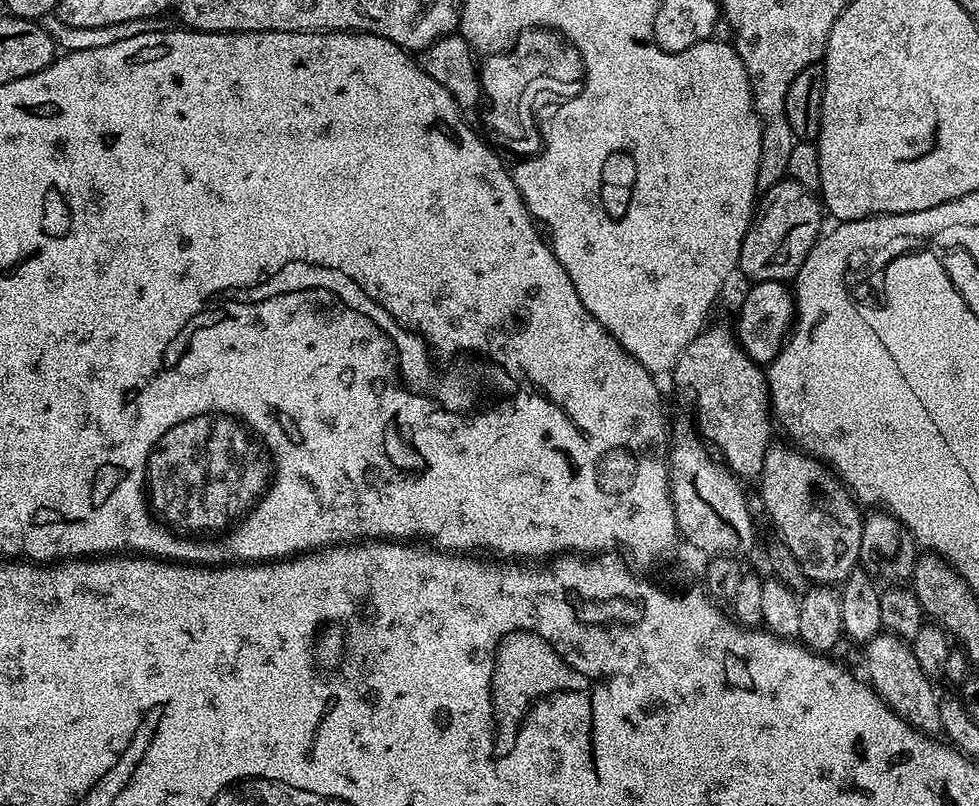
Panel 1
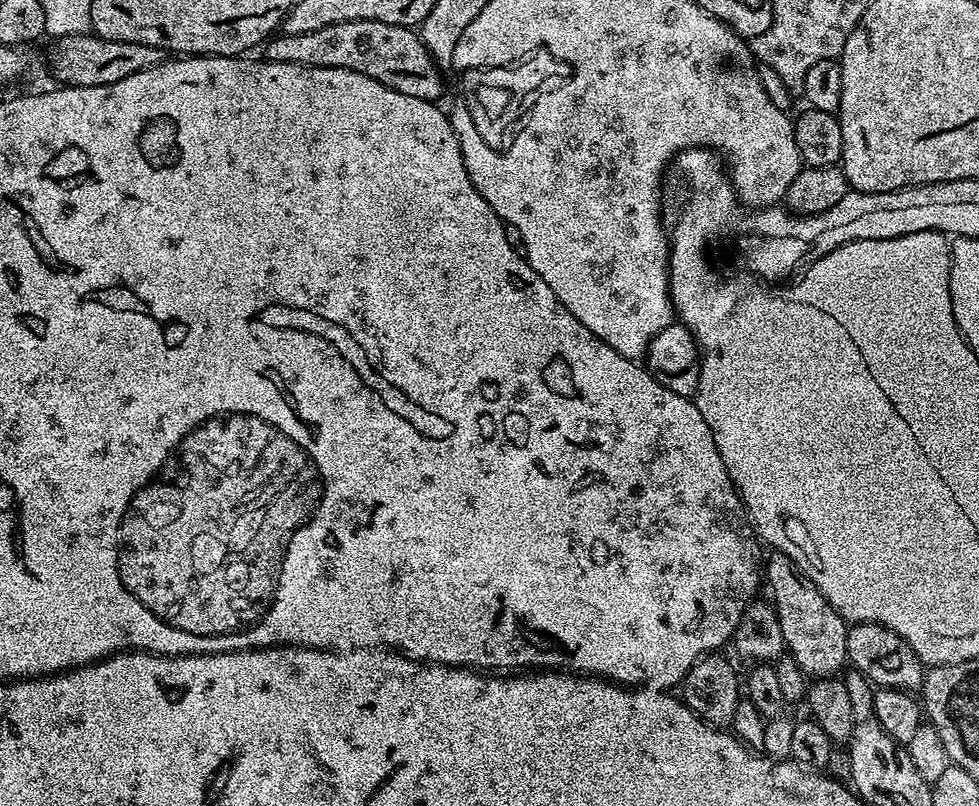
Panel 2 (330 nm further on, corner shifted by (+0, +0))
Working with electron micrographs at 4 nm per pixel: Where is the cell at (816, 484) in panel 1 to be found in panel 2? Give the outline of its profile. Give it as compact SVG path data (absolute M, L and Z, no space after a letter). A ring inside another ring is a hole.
M773 551L768 560L768 588L772 591L770 603L778 614L778 622L782 626L782 638L787 655L796 659L796 664L808 675L808 678L835 677L840 667L848 664L846 638L850 627L849 621L842 619L838 610L826 602L826 598L798 571L792 559L783 552Z

